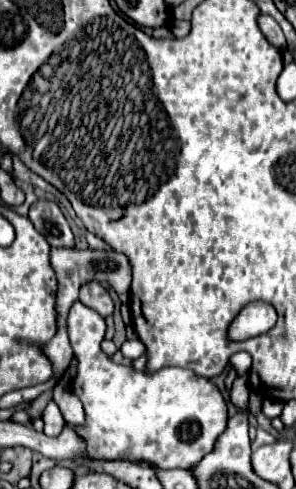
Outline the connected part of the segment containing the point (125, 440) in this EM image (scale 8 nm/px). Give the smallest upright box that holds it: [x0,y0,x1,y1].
[67,302,227,470]

